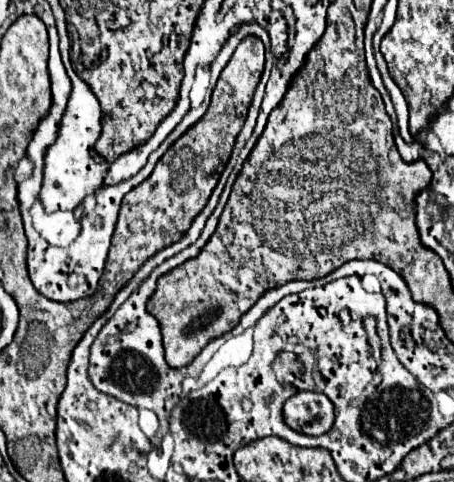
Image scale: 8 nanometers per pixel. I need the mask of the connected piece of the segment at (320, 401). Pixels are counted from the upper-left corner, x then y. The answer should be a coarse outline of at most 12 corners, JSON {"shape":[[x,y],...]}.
{"shape":[[301,391],[283,417],[297,433],[323,435],[335,407],[323,393]]}

